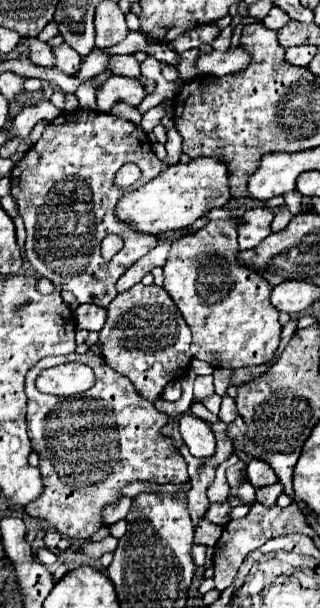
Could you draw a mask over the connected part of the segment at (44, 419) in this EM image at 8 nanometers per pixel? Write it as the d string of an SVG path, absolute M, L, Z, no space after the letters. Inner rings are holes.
M87 350L85 354L69 354L69 356L47 356L39 364L35 364L25 380L25 392L27 392L27 422L29 422L29 438L33 444L33 450L39 454L39 470L43 478L43 494L29 502L25 506L25 512L33 518L47 520L61 536L73 538L73 540L87 540L91 534L95 534L101 528L99 518L103 506L107 502L115 502L115 498L121 498L121 488L129 482L155 482L155 484L179 484L189 480L187 474L187 462L175 448L175 442L171 438L161 436L163 426L167 424L167 414L159 412L151 402L145 398L139 398L135 394L135 388L127 378L117 374L115 370L107 368L103 358ZM65 362L81 362L87 364L95 376L97 382L93 388L89 388L85 394L77 396L49 396L41 394L35 388L35 380L41 370L65 364Z

